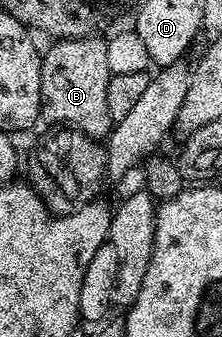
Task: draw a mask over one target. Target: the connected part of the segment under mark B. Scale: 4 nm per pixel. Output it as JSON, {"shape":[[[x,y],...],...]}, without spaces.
{"shape":[[[97,35],[85,36],[79,40],[54,40],[51,48],[41,53],[40,94],[42,106],[40,116],[54,126],[65,126],[92,137],[95,142],[102,142],[110,135],[115,120],[108,114],[108,82],[112,75],[112,52],[105,39],[98,40]]]}

